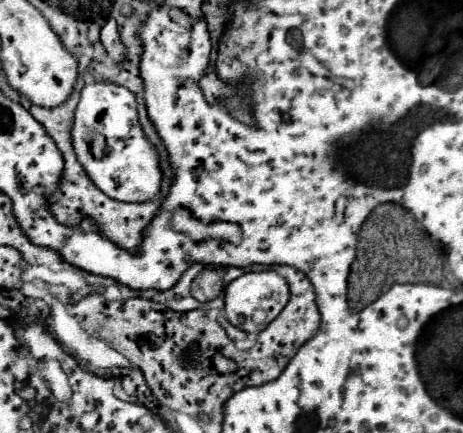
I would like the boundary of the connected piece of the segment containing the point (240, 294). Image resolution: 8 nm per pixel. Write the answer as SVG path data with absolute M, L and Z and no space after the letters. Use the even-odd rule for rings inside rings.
M256 271L256 273L244 273L240 275L238 279L234 279L226 291L224 291L224 315L226 319L246 331L246 333L256 333L256 331L262 331L264 325L268 325L270 321L276 319L276 315L284 309L284 305L288 303L288 297L290 297L290 291L288 291L288 283L284 281L284 277L280 277L276 271ZM254 309L264 309L268 313L268 319L264 325L254 325L252 323L252 311Z

